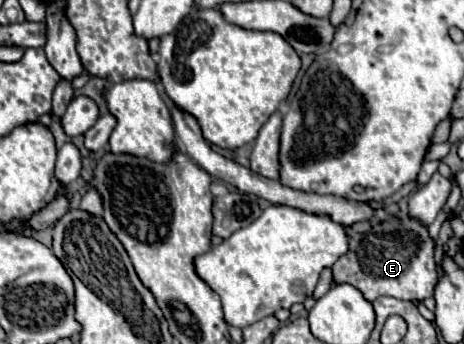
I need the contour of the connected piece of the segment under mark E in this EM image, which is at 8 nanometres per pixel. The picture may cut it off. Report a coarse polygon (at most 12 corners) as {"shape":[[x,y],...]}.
{"shape":[[391,215],[333,265],[369,301],[433,295],[435,239]]}

